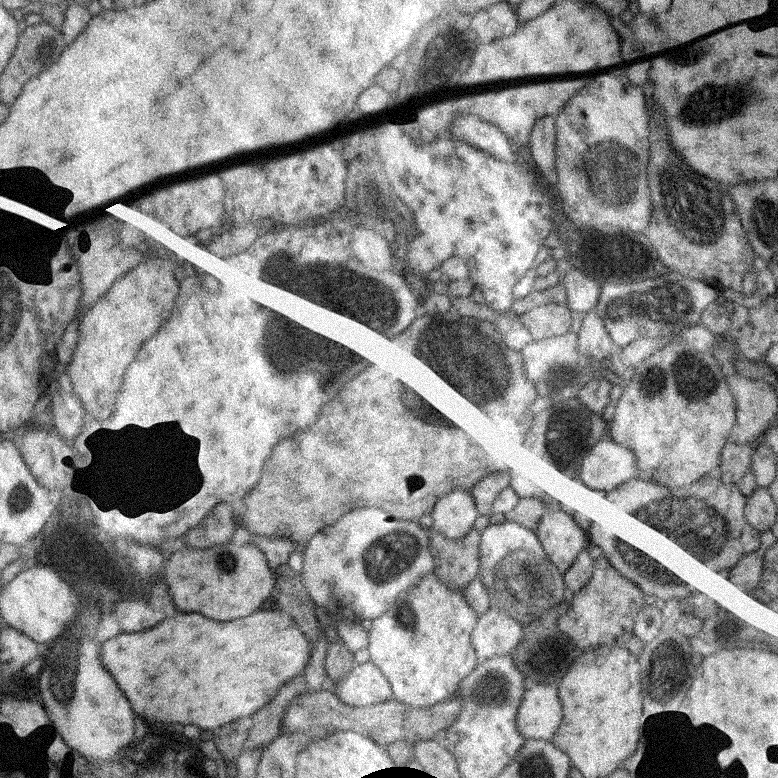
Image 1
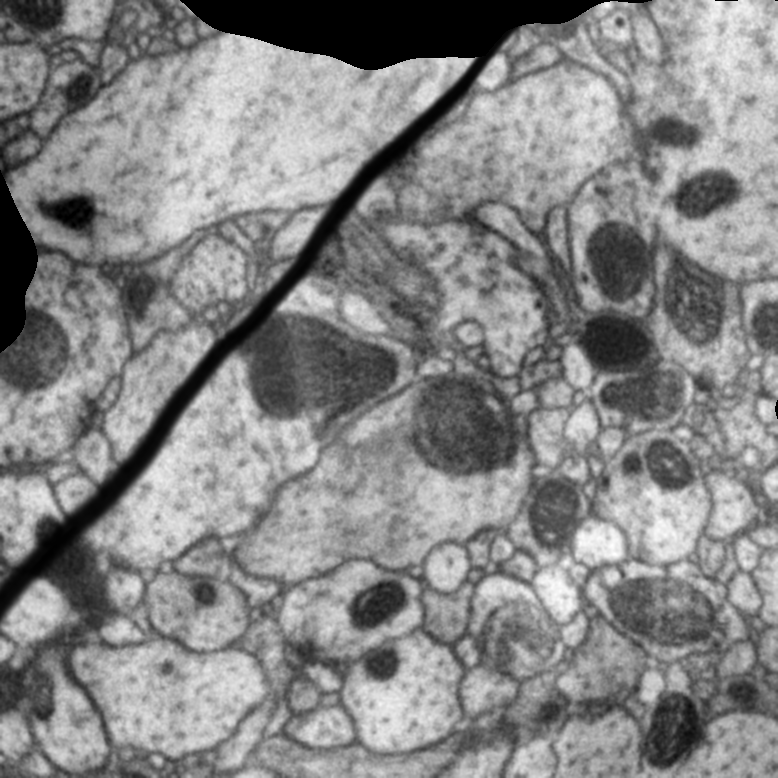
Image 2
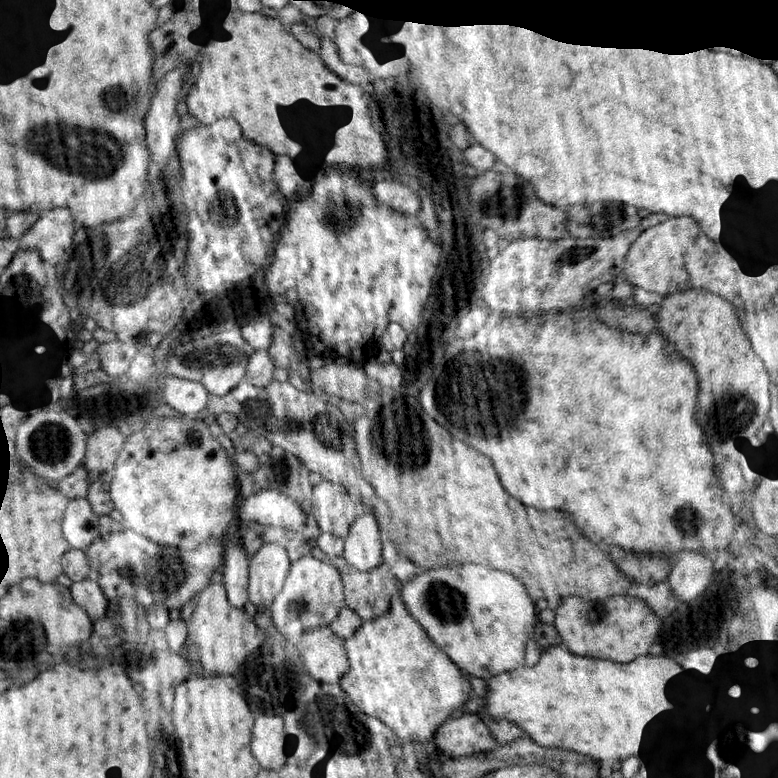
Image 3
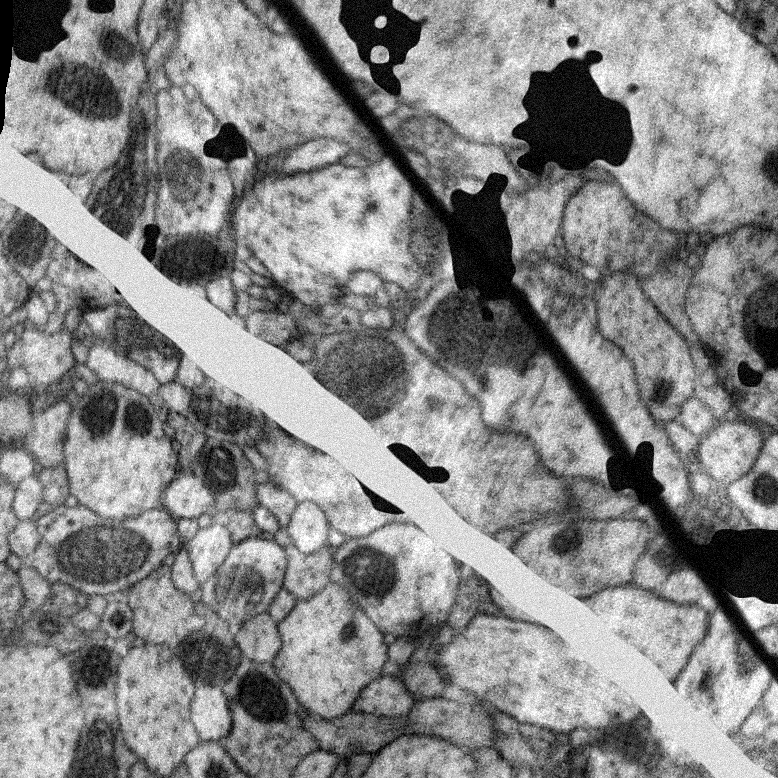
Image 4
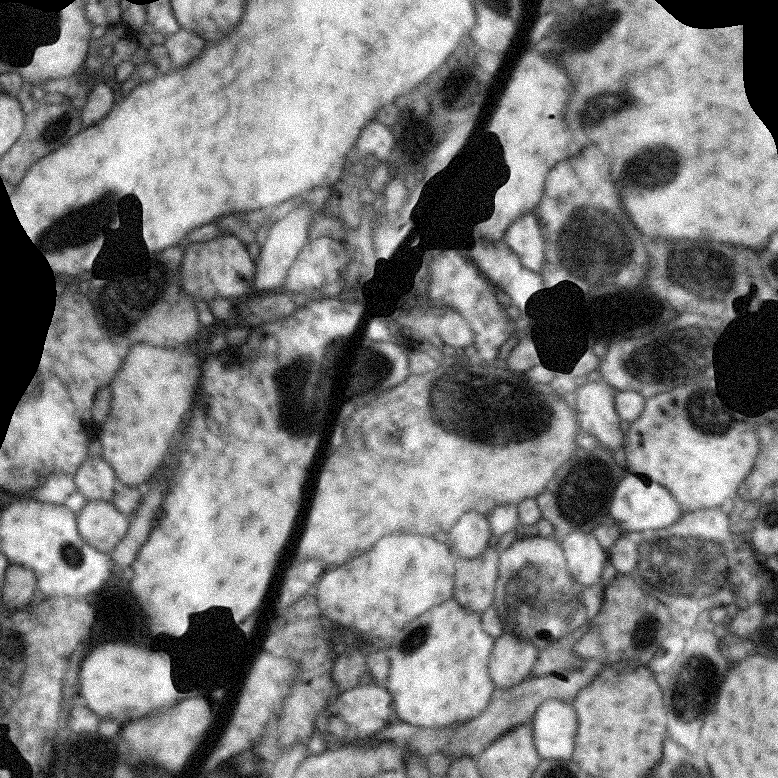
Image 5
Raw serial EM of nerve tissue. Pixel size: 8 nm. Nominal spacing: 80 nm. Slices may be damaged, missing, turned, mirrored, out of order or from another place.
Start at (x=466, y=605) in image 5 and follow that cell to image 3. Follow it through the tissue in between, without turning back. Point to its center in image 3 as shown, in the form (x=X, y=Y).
(x=368, y=593)

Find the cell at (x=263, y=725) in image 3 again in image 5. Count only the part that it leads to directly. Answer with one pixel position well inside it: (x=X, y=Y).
(x=552, y=724)

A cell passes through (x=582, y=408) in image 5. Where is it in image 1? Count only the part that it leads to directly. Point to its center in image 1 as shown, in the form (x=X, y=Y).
(x=593, y=341)

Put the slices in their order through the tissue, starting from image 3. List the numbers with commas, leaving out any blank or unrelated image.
3, 4, 1, 2, 5

